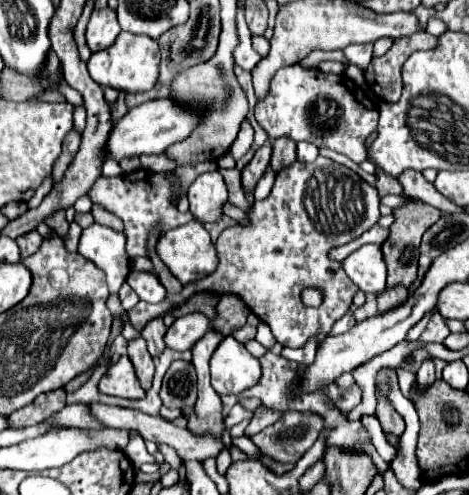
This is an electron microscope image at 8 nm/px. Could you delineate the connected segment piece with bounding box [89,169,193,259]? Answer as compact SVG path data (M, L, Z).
M143 169L143 171L135 171L135 173L123 173L117 177L99 177L95 181L95 185L91 187L91 191L89 191L91 201L97 205L103 205L105 209L115 213L123 221L125 235L127 235L127 253L131 259L135 259L135 257L151 259L147 241L153 231L165 233L173 227L185 225L193 219L193 215L177 211L175 201L179 201L183 197L183 193L175 189L173 177L175 177L175 171L153 173L153 171Z

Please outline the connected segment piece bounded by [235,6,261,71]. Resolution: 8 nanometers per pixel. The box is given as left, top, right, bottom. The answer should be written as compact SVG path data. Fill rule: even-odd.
M239 6L237 9L237 23L239 23L239 39L241 39L241 43L235 49L235 63L239 67L251 71L253 65L259 63L261 55L251 47L251 31L249 31L249 27L245 23L244 11Z

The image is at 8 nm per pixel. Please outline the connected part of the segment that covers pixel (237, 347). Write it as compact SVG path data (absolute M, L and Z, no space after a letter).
M225 337L211 357L211 385L219 395L239 395L261 379L261 365L243 343Z

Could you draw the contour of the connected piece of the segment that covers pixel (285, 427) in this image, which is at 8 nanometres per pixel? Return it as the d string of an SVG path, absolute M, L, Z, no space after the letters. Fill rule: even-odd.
M287 411L275 425L263 429L251 439L267 457L281 461L283 465L295 465L303 453L311 449L323 425L325 419L317 413Z

